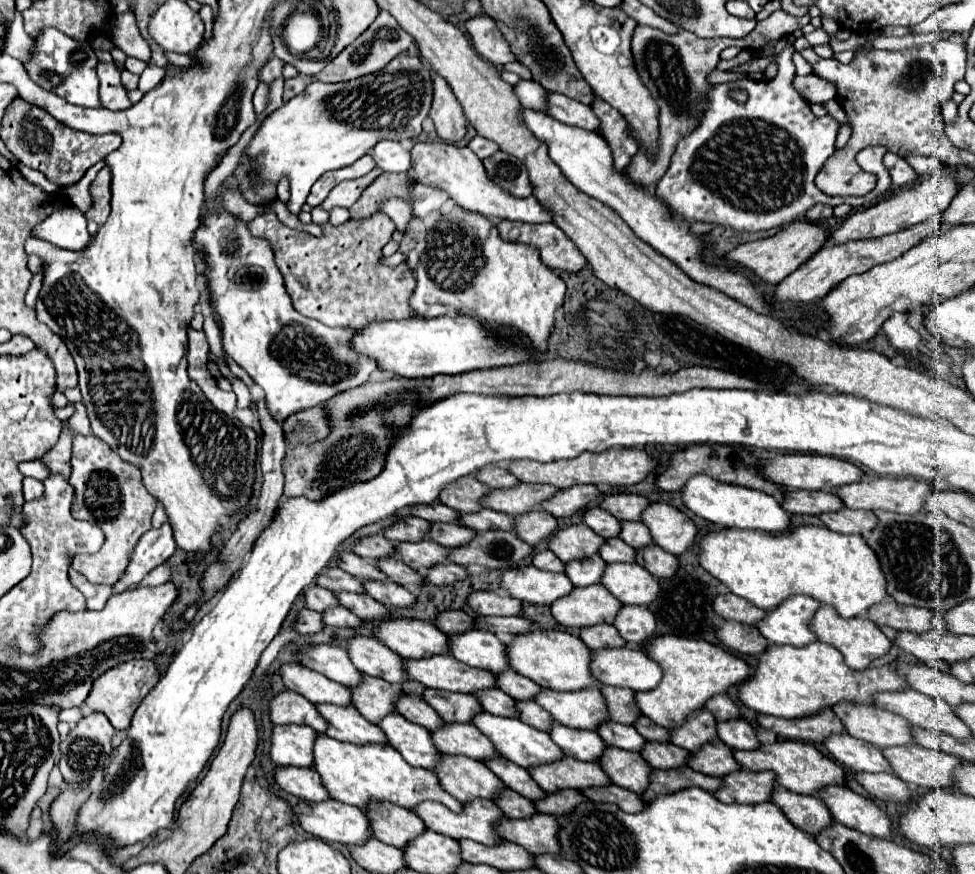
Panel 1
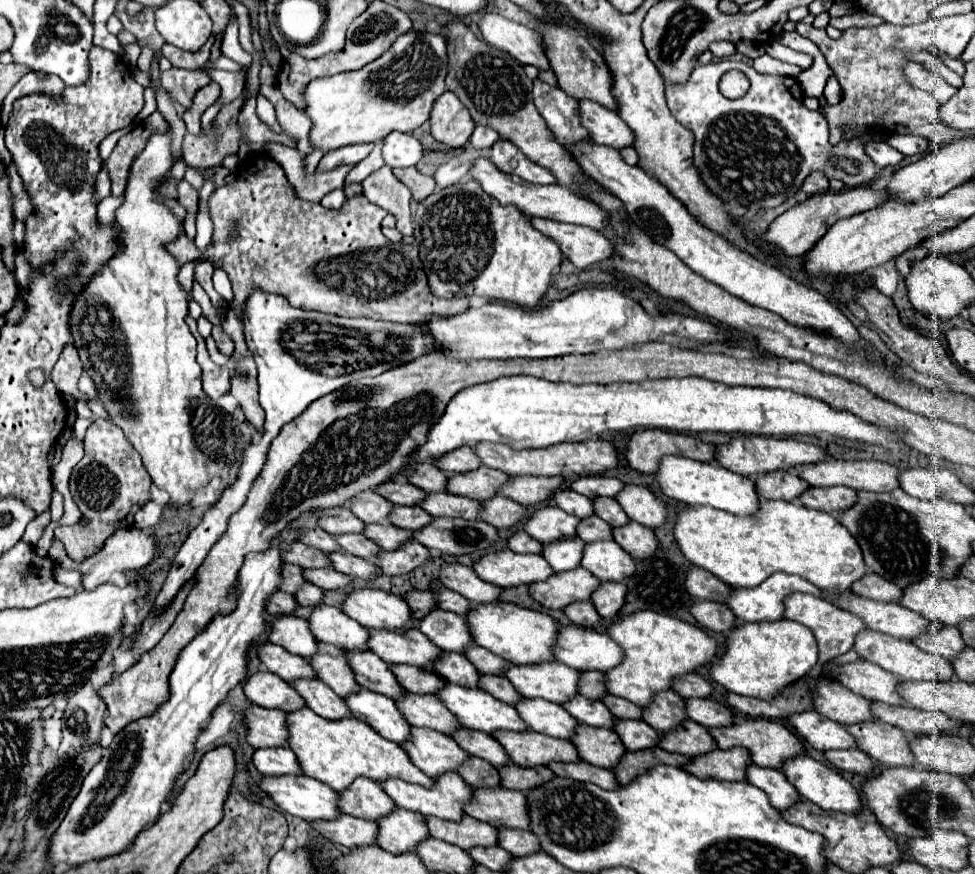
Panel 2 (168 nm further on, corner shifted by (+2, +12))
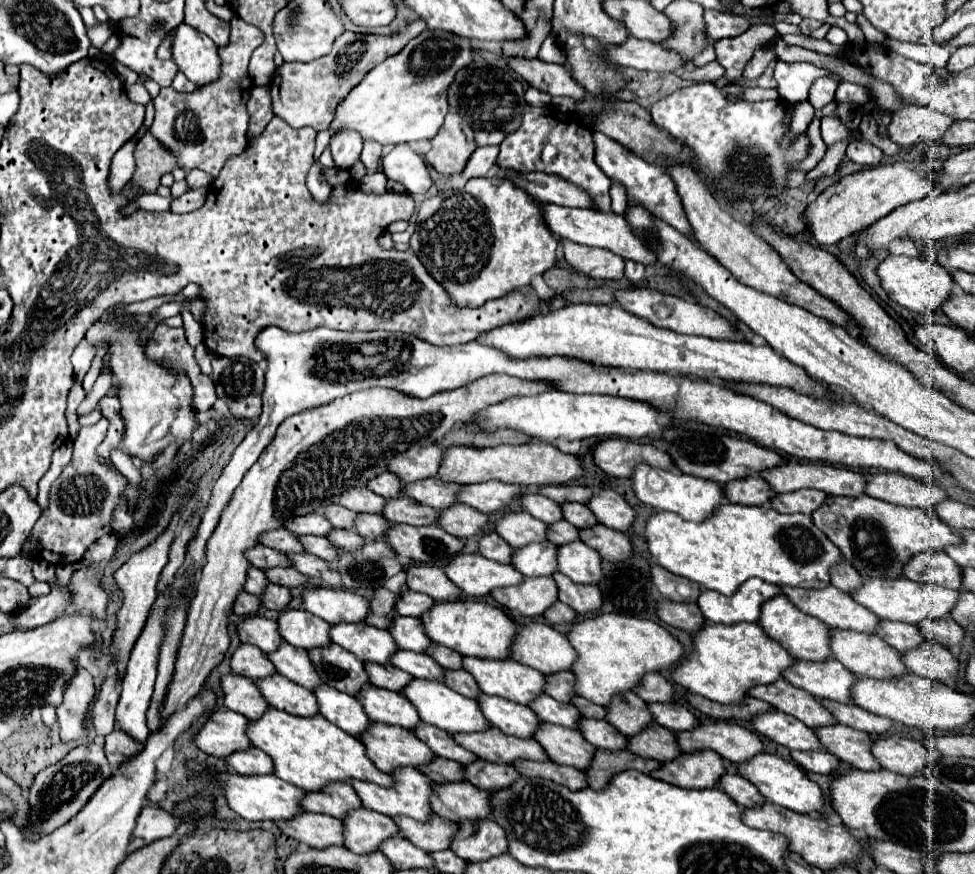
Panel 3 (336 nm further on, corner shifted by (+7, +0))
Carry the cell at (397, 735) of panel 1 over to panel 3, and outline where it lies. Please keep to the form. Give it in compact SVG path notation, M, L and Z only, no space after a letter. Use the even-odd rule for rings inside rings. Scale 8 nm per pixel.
M320 684L312 692L318 700L320 714L328 722L342 728L344 732L358 736L360 732L364 732L370 726L370 720L368 720L364 708L360 708L360 702L354 696L348 696L328 684Z

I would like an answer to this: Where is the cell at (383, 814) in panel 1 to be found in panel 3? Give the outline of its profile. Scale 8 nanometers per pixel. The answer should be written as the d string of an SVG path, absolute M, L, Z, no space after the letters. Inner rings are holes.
M348 782L328 784L320 792L306 792L300 806L308 812L322 812L334 818L342 818L348 810L360 808L360 800Z

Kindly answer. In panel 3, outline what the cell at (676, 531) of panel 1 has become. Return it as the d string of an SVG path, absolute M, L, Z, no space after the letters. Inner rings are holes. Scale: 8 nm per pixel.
M598 490L588 502L586 506L594 512L596 520L608 528L614 528L614 530L628 530L634 522L634 516L636 512L624 502L624 498L614 492L614 490Z

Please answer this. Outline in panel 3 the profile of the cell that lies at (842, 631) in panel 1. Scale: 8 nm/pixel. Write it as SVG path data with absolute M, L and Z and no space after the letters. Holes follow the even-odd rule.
M784 596L766 600L764 606L760 608L760 620L758 626L762 626L762 630L776 640L782 648L786 648L792 656L796 656L798 660L824 660L830 658L830 628L826 624L822 624L820 620L800 612L796 606L788 604L788 600Z

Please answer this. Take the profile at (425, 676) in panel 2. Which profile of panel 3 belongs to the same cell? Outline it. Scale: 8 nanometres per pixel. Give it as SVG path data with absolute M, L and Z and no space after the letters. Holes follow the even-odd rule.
M366 662L364 664L364 670L368 672L368 678L374 686L380 686L380 688L386 688L386 690L402 690L410 680L412 676L408 676L408 672L392 666L392 664L372 664L372 662Z

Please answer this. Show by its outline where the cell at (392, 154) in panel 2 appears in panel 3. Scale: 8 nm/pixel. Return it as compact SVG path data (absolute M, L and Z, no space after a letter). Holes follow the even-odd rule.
M398 144L384 156L384 174L386 178L400 182L410 194L426 194L432 186L424 158L408 144Z

